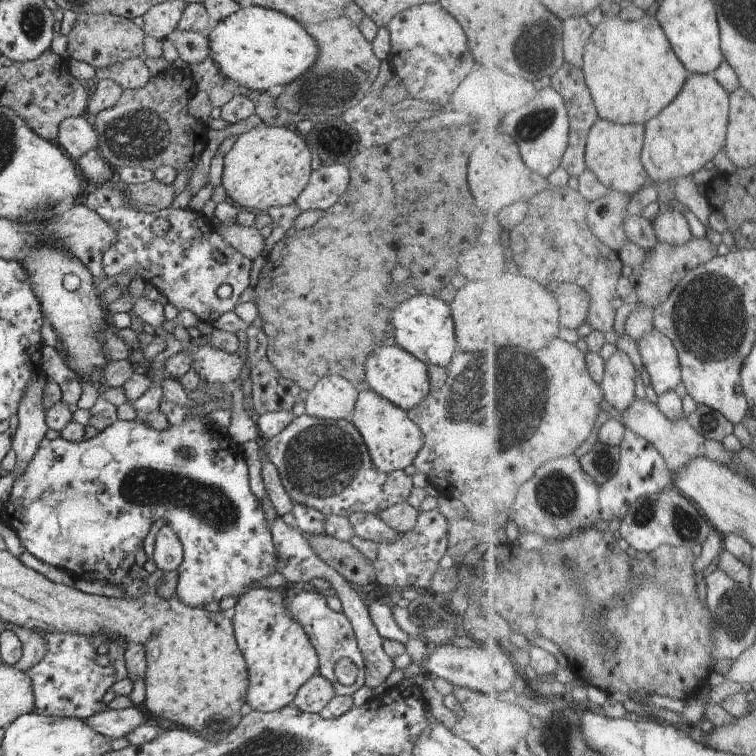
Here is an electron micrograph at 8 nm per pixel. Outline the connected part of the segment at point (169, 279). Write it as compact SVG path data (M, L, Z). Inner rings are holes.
M115 177L94 185L87 191L84 205L94 210L102 220L106 220L116 230L116 240L102 258L102 266L107 276L120 276L132 272L134 278L142 278L166 296L176 310L188 310L198 316L202 322L214 323L222 314L233 311L240 302L240 295L250 286L250 270L253 260L242 256L232 248L216 228L206 222L202 212L187 209L166 209L155 214L136 210L122 192L122 183ZM154 218L164 218L170 222L169 231L161 237L153 236L151 223ZM214 252L224 256L224 262L214 258ZM222 284L232 286L228 298L220 298L216 290Z

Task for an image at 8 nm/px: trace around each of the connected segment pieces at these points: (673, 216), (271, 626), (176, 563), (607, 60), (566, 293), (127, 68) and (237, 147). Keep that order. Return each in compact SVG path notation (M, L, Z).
M674 206L666 213L658 215L654 221L657 234L664 242L680 246L688 244L696 238L692 222L687 213L680 212Z
M252 588L239 597L233 617L234 634L248 670L247 703L253 710L274 712L292 703L298 688L319 672L319 660L302 624L290 618L284 597L272 588Z
M163 526L158 531L152 558L157 568L164 572L178 570L183 563L183 544L170 527Z
M621 16L605 18L597 26L594 36L586 51L587 81L594 92L594 98L602 119L608 119L616 124L647 124L664 112L687 86L693 72L680 58L670 40L664 25L658 16L647 16L642 20L624 20Z
M570 281L554 282L548 286L562 305L562 326L582 328L592 316L592 294Z
M140 57L123 60L116 64L97 69L96 76L114 80L123 89L137 89L144 86L150 77L149 68Z
M267 126L242 133L232 149L225 154L221 185L228 199L239 206L262 212L272 207L292 204L309 182L312 153L308 142L288 127Z

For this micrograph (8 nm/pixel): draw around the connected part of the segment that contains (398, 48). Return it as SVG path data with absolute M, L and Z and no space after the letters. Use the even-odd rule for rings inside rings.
M439 3L419 4L393 16L387 24L391 44L390 62L406 86L406 92L412 98L430 104L447 105L450 95L462 84L462 80L471 73L476 62L468 48L468 38L464 28L460 28L458 20L452 18Z

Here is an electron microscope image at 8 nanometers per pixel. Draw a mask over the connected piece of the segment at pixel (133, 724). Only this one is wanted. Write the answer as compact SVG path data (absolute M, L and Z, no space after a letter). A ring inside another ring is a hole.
M134 704L125 709L106 708L90 718L85 718L84 722L102 736L110 739L122 738L144 724L146 719L142 712L143 708Z

